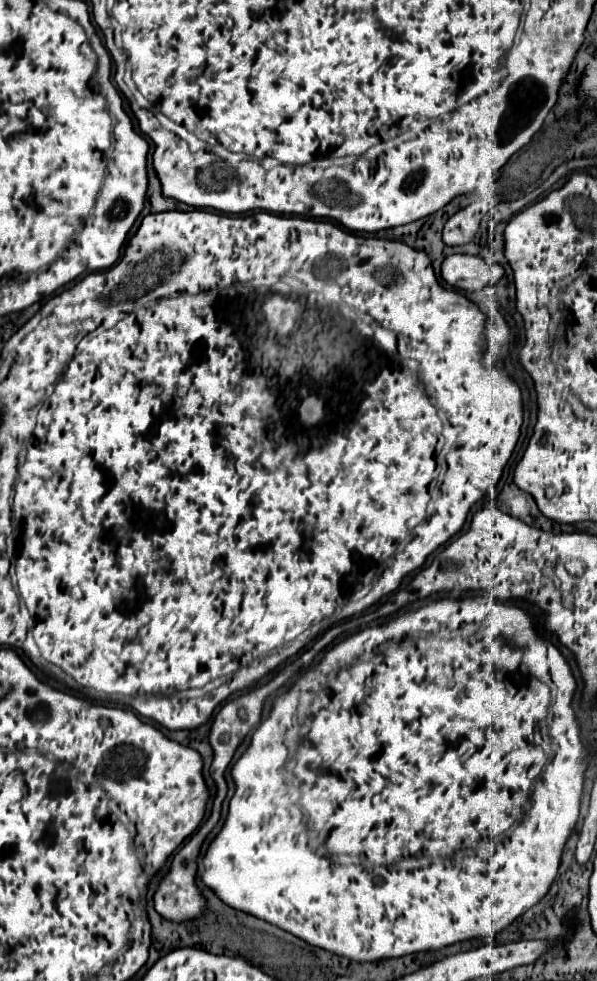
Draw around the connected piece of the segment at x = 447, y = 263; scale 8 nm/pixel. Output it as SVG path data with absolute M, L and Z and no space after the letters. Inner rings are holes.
M453 254L447 256L441 264L441 278L461 292L475 292L481 290L503 276L503 268L489 266L479 256L467 254Z

